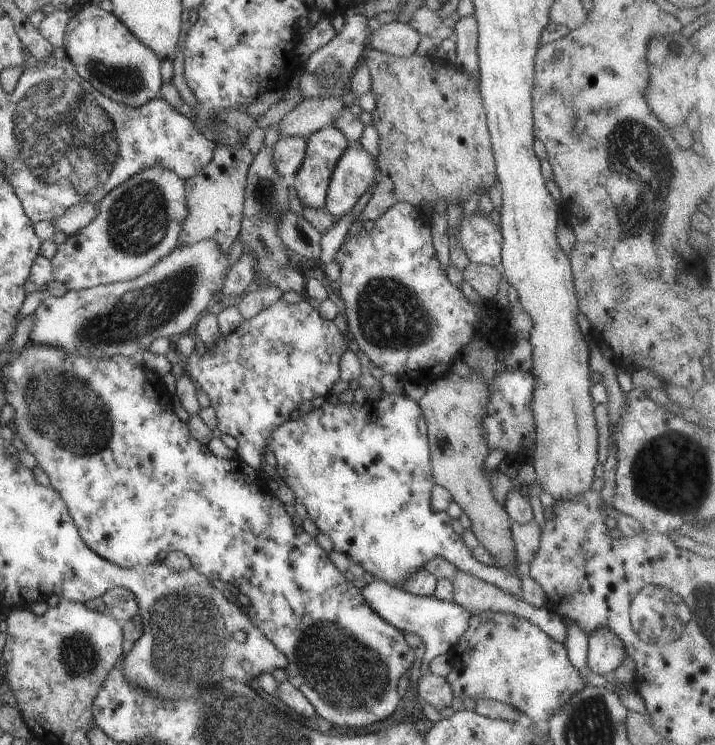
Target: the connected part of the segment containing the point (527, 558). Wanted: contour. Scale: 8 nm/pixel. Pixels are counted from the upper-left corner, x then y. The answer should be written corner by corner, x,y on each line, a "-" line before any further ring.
534,518
527,523
512,521
511,533
515,542
517,564
520,564
524,569
532,562
537,553
540,544
541,527

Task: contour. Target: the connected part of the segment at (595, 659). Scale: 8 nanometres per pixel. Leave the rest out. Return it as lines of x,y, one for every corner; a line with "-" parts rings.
596,629
588,639
587,665
595,675
607,675
627,655
622,639
610,629

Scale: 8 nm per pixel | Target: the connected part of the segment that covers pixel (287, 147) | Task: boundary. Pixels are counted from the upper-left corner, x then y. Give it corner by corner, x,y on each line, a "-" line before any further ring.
281,136
273,147
273,165
275,169
287,180
302,164
306,149
307,140
304,137

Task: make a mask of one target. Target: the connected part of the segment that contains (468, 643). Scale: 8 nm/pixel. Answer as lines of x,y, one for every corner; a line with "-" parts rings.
484,611
469,618
466,630
448,652
452,670
445,678
455,697
487,699
510,703
521,710
527,722
547,725
551,714
586,684
579,670
570,662
564,644
552,640
546,632
528,619
503,612

